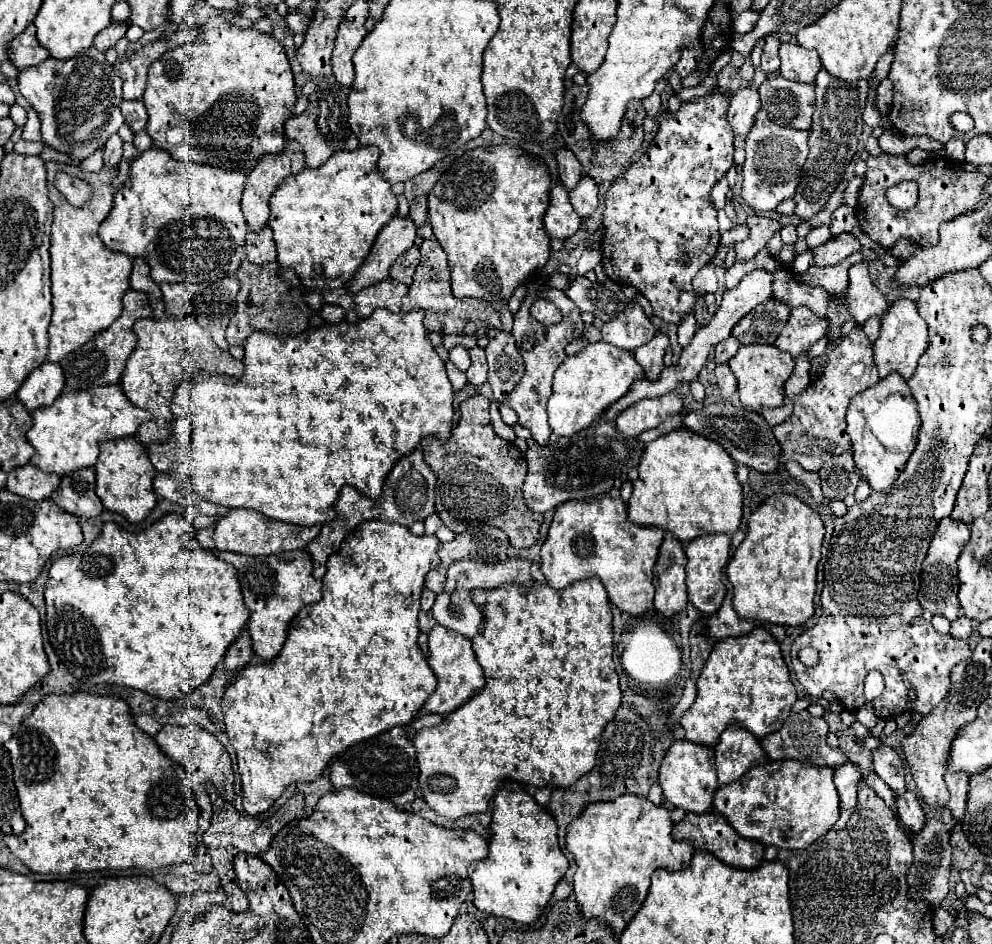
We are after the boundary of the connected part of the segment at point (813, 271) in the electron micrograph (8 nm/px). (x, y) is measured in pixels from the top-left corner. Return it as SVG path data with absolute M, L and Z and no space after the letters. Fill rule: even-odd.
M856 252L856 254L848 256L842 264L836 264L836 266L828 266L828 268L812 266L804 276L800 276L800 280L810 284L810 286L824 286L830 294L844 292L848 288L848 282L850 282L848 268L860 260L862 260L862 254Z

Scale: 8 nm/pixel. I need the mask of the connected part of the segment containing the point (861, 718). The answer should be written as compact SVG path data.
M870 704L864 706L864 708L860 708L860 710L856 712L856 720L858 720L860 724L864 724L868 730L872 730L872 728L876 726L876 722L878 722L878 718L876 718L876 714L874 714L874 710L872 710Z

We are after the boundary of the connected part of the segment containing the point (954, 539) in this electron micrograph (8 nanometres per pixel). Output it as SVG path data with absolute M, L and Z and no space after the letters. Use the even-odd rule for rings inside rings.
M946 516L938 524L938 530L928 548L928 556L922 562L922 580L920 580L918 600L920 600L922 608L930 610L932 614L942 614L948 620L958 618L962 612L960 602L958 602L958 566L956 566L956 562L968 540L970 540L970 524L954 522L954 518Z

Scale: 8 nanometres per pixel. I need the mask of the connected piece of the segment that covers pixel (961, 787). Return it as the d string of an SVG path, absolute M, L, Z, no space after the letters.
M948 772L944 776L946 780L946 786L950 790L950 802L948 802L948 808L950 812L954 814L956 820L960 820L966 812L966 798L968 798L968 774L960 772L960 774L952 774Z

